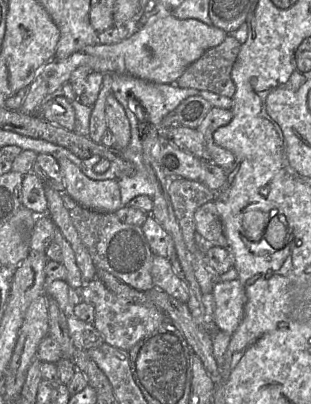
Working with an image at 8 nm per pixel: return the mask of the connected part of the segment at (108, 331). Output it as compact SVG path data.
M98 278L84 284L78 290L78 298L93 305L93 325L102 335L104 342L128 352L138 342L157 329L162 324L165 317L168 317L158 307L147 307L141 304L134 304L117 297Z

